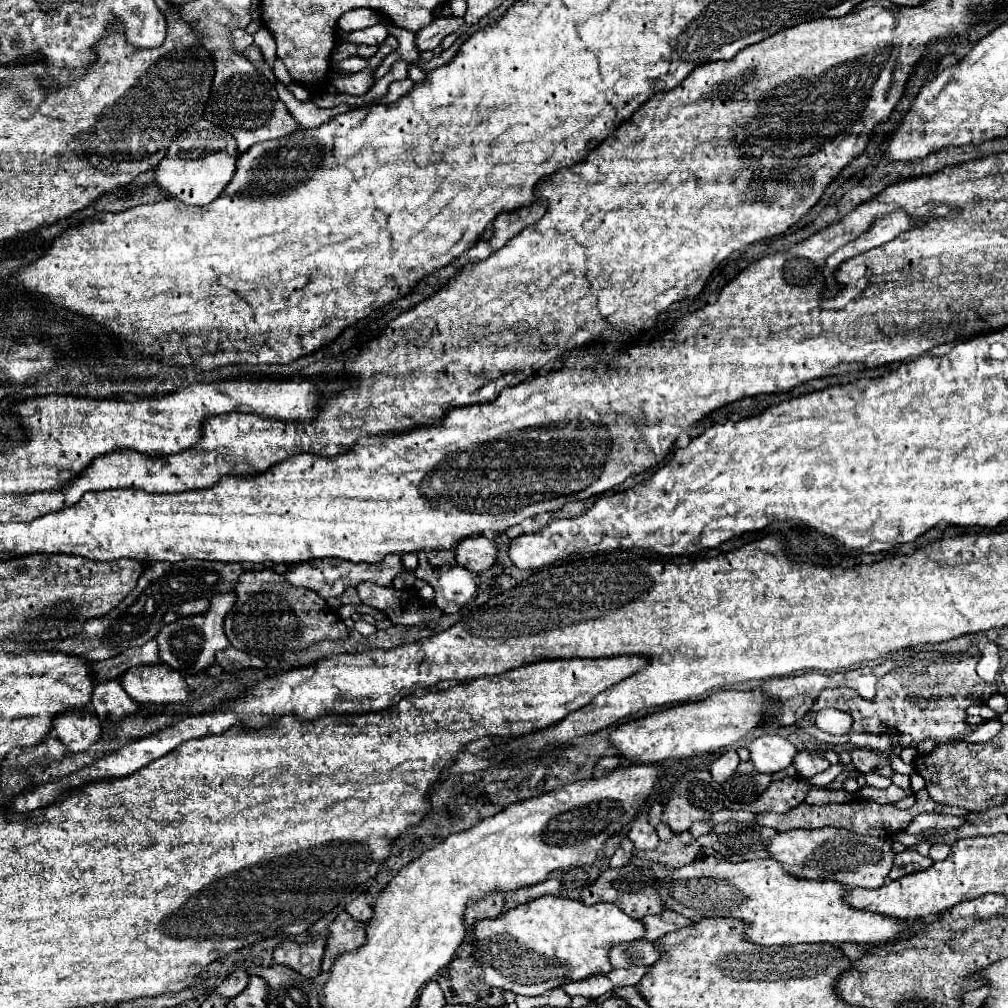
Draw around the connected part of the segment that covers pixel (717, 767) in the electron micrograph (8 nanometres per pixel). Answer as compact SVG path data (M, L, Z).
M729 750L729 752L725 752L723 756L719 756L719 758L711 764L711 776L715 778L715 782L723 784L723 782L735 772L737 764L739 764L737 752L735 752L735 750Z

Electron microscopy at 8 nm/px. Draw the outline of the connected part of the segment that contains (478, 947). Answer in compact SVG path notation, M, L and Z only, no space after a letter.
M541 896L533 902L513 908L511 912L495 920L479 920L473 930L471 944L475 946L475 958L481 960L485 972L485 982L501 990L511 990L523 996L541 996L547 990L561 988L569 982L579 982L589 976L605 976L611 972L609 950L621 942L635 942L643 938L645 926L641 920L635 920L615 908L613 904L593 904L587 906L577 900Z

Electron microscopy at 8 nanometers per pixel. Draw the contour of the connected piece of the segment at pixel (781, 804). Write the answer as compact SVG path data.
M785 776L781 780L773 780L771 786L759 796L759 800L745 806L745 808L755 814L759 814L759 812L787 812L805 800L809 788L811 788L809 782L795 778L795 776Z

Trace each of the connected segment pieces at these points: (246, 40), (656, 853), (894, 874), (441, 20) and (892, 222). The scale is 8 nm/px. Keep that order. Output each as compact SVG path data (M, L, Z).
M235 30L233 32L233 48L235 50L243 52L249 44L253 44L253 36L251 34L247 34L245 30Z
M685 832L685 834L673 834L669 842L661 842L655 850L635 852L635 854L639 858L647 858L647 860L665 864L669 868L679 868L693 862L699 852L701 852L701 846L697 844L697 840L689 832Z
M905 850L905 852L895 856L895 864L893 864L891 872L889 872L889 878L897 880L901 876L921 872L921 870L927 870L931 864L933 864L933 860L929 856L921 856L915 850Z
M439 16L439 18L435 18L429 26L425 26L423 30L417 32L417 38L415 38L417 48L419 50L433 50L433 48L437 48L441 44L441 40L447 34L457 32L463 22L465 20L457 18L457 16Z
M897 210L895 214L883 216L875 220L875 224L869 228L869 232L859 236L859 246L881 246L887 240L893 240L897 234L909 230L915 226L915 220L909 218L903 210Z

